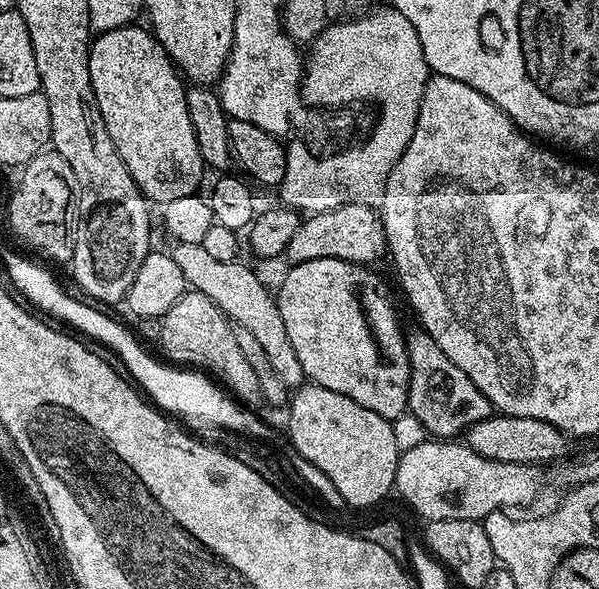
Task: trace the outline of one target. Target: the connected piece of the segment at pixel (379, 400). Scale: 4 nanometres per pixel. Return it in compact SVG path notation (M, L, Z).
M338 258L307 260L288 268L281 287L276 287L275 297L279 316L283 316L287 327L287 340L295 348L295 356L299 356L302 375L312 385L339 392L384 418L392 420L406 413L409 404L407 334L401 331L388 288L372 274L372 269Z

